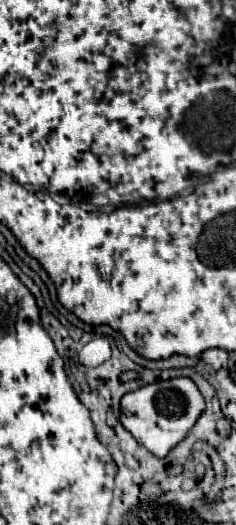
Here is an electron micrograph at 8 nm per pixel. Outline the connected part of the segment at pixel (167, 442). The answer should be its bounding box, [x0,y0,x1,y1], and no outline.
[119,377,205,457]

